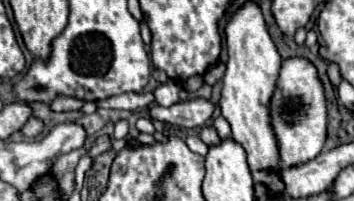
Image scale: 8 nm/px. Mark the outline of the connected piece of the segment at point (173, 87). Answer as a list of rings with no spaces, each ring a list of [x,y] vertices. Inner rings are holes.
[[[166,81],[162,83],[154,95],[156,95],[156,103],[162,105],[162,107],[170,107],[174,103],[180,101],[180,91],[182,91],[182,85],[176,83],[176,81]]]

